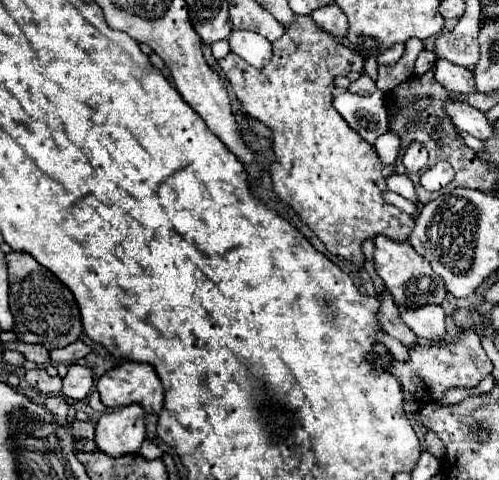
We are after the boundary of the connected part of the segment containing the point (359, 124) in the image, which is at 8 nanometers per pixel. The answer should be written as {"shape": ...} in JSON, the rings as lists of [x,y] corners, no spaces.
{"shape":[[[379,89],[369,95],[343,91],[341,95],[335,95],[333,107],[347,121],[347,125],[357,131],[367,143],[373,143],[389,129],[385,93]]]}

